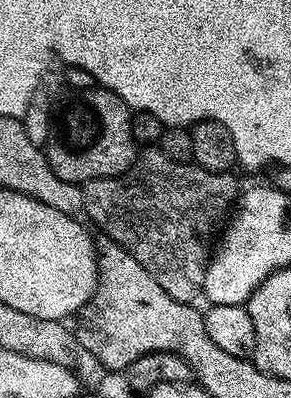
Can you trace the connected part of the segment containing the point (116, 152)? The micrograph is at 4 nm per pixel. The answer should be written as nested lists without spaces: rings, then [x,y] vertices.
[[[97,85],[82,89],[66,107],[62,120],[57,120],[52,138],[44,150],[52,173],[69,183],[84,184],[90,179],[107,179],[123,175],[134,164],[136,144],[132,137],[132,114],[126,102],[107,87]]]

